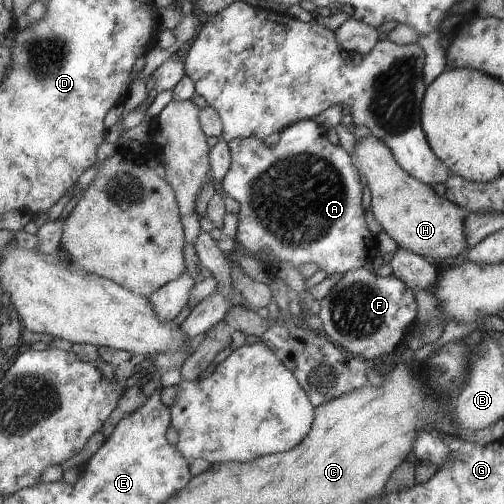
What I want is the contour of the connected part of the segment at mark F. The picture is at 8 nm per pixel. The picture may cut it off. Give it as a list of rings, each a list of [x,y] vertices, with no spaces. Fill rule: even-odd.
[[[369,266],[348,271],[320,302],[323,334],[357,357],[385,358],[385,354],[400,347],[409,328],[419,314],[419,304],[413,290],[393,274],[385,278]]]

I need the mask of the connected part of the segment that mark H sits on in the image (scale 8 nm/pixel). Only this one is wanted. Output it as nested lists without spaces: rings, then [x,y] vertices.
[[[373,134],[358,141],[355,162],[360,173],[366,177],[367,183],[370,185],[371,211],[374,217],[400,248],[409,249],[423,257],[429,257],[429,260],[434,263],[468,253],[471,246],[466,232],[466,218],[473,212],[450,202],[445,196],[439,196],[429,184],[402,170],[393,152]]]

